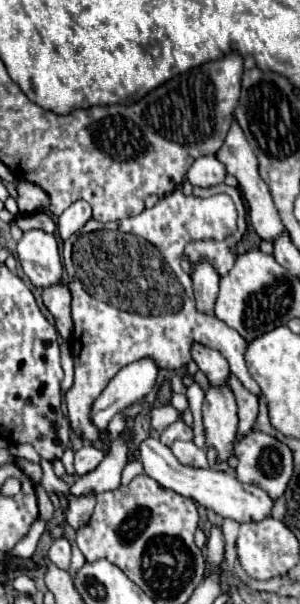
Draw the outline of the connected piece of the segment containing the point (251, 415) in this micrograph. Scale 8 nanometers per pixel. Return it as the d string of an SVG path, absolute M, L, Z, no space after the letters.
M231 377L231 389L235 393L235 399L237 399L237 415L239 415L239 437L245 437L255 421L257 421L257 413L259 413L259 401L255 395L251 395L241 383L237 377Z

